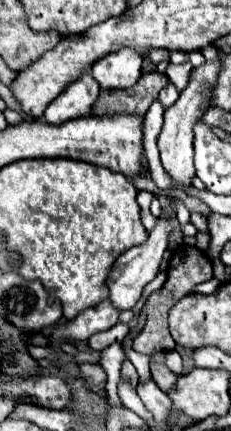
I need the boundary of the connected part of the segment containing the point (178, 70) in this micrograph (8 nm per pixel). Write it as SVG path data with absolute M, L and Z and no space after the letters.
M185 62L185 64L169 64L169 66L167 66L165 74L167 74L167 76L169 76L169 80L177 86L177 90L179 90L179 92L187 86L191 68L193 68L193 66L191 66L189 62Z

